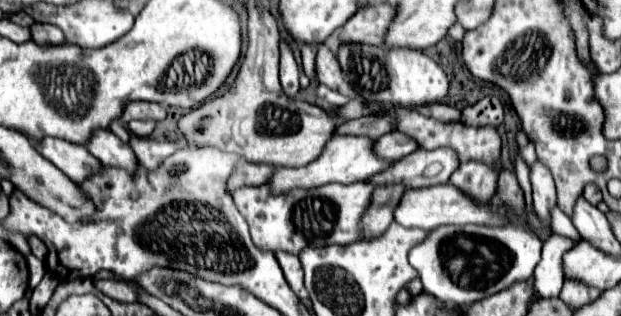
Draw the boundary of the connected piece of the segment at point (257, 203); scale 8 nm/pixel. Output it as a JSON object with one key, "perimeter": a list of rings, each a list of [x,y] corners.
{"perimeter":[[[370,182],[354,184],[324,184],[318,188],[294,188],[290,192],[272,194],[270,186],[242,186],[236,190],[236,206],[250,224],[252,240],[262,250],[286,250],[298,254],[304,246],[330,246],[352,244],[364,240],[362,218],[370,206],[374,192]]]}

